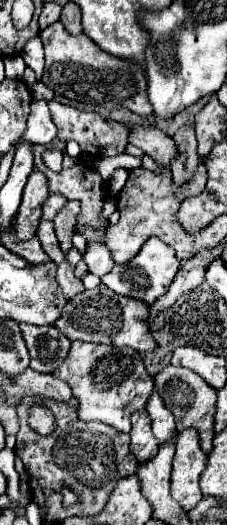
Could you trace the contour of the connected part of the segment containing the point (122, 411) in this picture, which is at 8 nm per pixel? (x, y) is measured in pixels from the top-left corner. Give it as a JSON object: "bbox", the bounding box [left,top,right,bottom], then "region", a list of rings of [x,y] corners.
{"bbox":[52,340,154,434],"region":[[[80,340],[72,342],[70,354],[52,374],[64,380],[72,388],[72,394],[78,398],[78,418],[84,422],[96,420],[108,424],[124,434],[130,432],[130,416],[134,412],[146,410],[146,402],[150,400],[154,386],[154,380],[146,372],[136,350],[88,344]]]}

